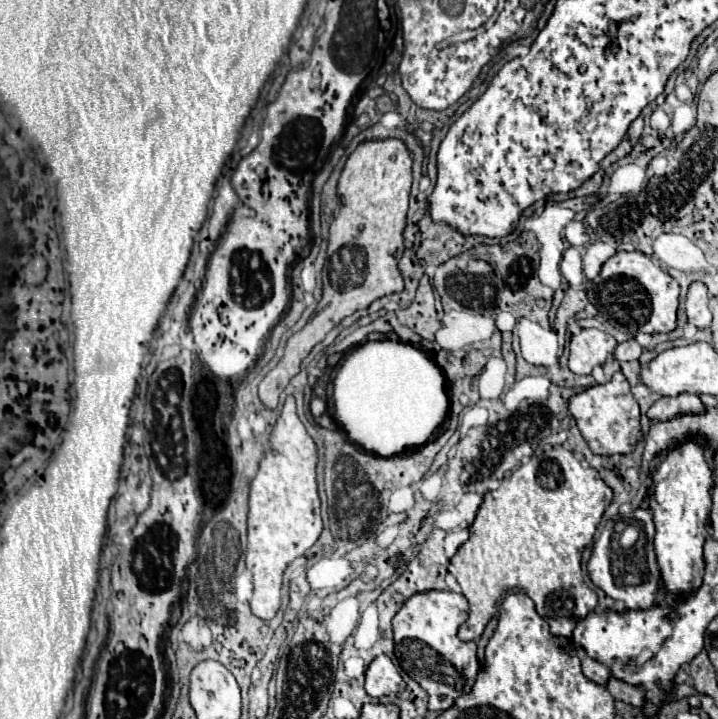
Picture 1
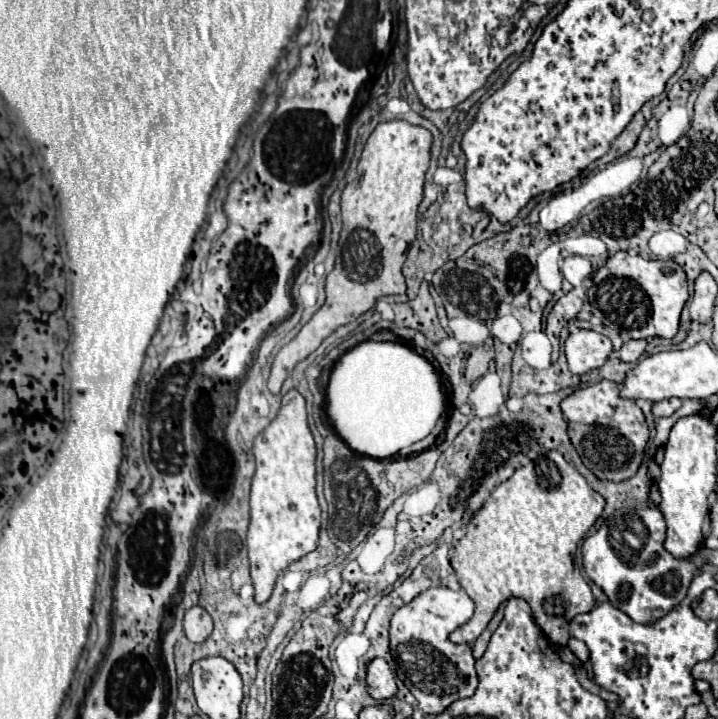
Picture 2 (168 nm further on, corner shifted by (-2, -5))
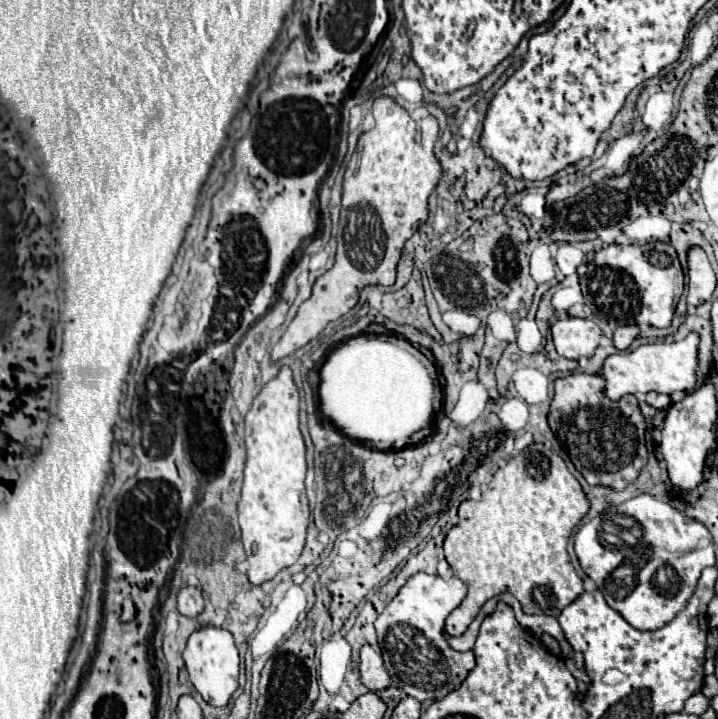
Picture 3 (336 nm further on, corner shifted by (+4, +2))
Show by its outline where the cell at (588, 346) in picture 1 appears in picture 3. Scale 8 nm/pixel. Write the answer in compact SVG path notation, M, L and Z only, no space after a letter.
M558 319L552 325L552 339L558 355L566 359L592 357L602 337L600 327L590 319Z

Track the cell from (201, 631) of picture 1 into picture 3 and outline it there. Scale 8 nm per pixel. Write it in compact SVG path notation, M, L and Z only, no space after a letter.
M184 587L178 593L178 611L184 617L198 617L204 611L204 599L198 587Z

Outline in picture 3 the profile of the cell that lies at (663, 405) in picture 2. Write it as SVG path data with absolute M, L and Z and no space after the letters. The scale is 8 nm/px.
M650 391L650 393L646 395L646 403L652 405L652 407L656 407L656 409L668 409L670 403L672 403L672 399L670 399L668 395L662 395L662 393L654 393L654 391Z

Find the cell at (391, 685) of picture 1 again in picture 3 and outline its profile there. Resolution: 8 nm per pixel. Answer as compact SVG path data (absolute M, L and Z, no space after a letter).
M364 645L360 651L360 679L370 691L380 691L390 685L390 677L384 669L382 655L370 645Z

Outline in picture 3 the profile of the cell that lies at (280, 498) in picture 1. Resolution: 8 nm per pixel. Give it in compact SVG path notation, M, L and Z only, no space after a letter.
M282 367L278 377L272 379L260 395L254 399L250 413L246 415L246 467L244 467L244 483L242 483L242 497L238 503L240 515L240 529L242 529L242 543L248 557L248 579L252 585L262 585L270 581L280 569L290 567L300 557L304 543L306 543L306 529L310 523L308 499L306 499L306 445L300 433L298 421L298 407L300 395L298 387L292 381L290 367Z

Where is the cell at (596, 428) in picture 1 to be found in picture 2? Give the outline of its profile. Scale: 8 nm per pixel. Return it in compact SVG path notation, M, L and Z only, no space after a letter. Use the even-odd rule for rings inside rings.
M600 380L598 384L578 388L562 400L560 408L568 420L570 442L578 450L586 468L590 468L600 480L612 482L622 482L636 474L648 442L648 424L634 400L620 398L616 382ZM596 426L612 428L618 434L598 434Z

